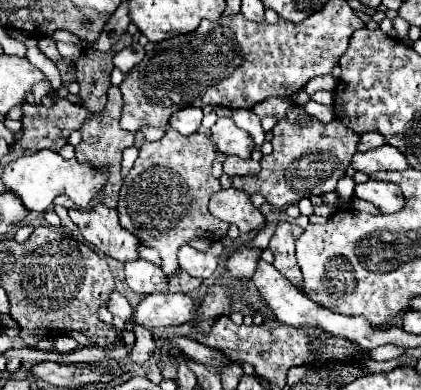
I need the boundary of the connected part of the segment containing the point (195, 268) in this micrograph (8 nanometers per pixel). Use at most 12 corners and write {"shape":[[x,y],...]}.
{"shape":[[220,241],[208,251],[184,245],[178,253],[180,269],[208,279],[224,251]]}

